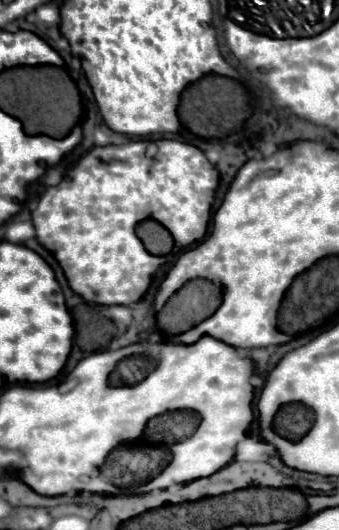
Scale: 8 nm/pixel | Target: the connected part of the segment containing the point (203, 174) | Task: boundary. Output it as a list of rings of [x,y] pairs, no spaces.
[[[133,140],[129,144],[119,144],[119,146],[95,146],[93,150],[89,150],[73,170],[69,170],[69,178],[71,180],[61,180],[57,186],[51,186],[45,190],[45,194],[41,196],[39,200],[39,206],[33,210],[33,224],[35,224],[35,230],[37,230],[37,240],[47,248],[51,250],[55,256],[57,256],[57,262],[61,264],[65,276],[67,276],[67,282],[71,286],[73,292],[77,292],[79,296],[83,296],[87,302],[93,302],[93,304],[103,304],[103,306],[127,306],[127,304],[133,304],[133,302],[139,302],[145,292],[149,290],[151,282],[153,282],[153,276],[155,272],[165,264],[165,258],[161,256],[153,256],[145,250],[143,242],[137,238],[135,234],[135,226],[147,218],[153,218],[157,222],[163,222],[165,228],[169,228],[169,232],[173,234],[173,238],[177,240],[177,246],[191,246],[193,242],[201,240],[207,232],[207,224],[209,224],[209,214],[211,214],[211,204],[213,204],[213,198],[215,198],[215,190],[219,186],[219,170],[207,160],[207,156],[193,144],[185,144],[185,142],[177,142],[177,140],[155,140],[153,144],[157,146],[157,154],[155,156],[147,156],[147,148],[149,148],[151,142],[147,140]]]

